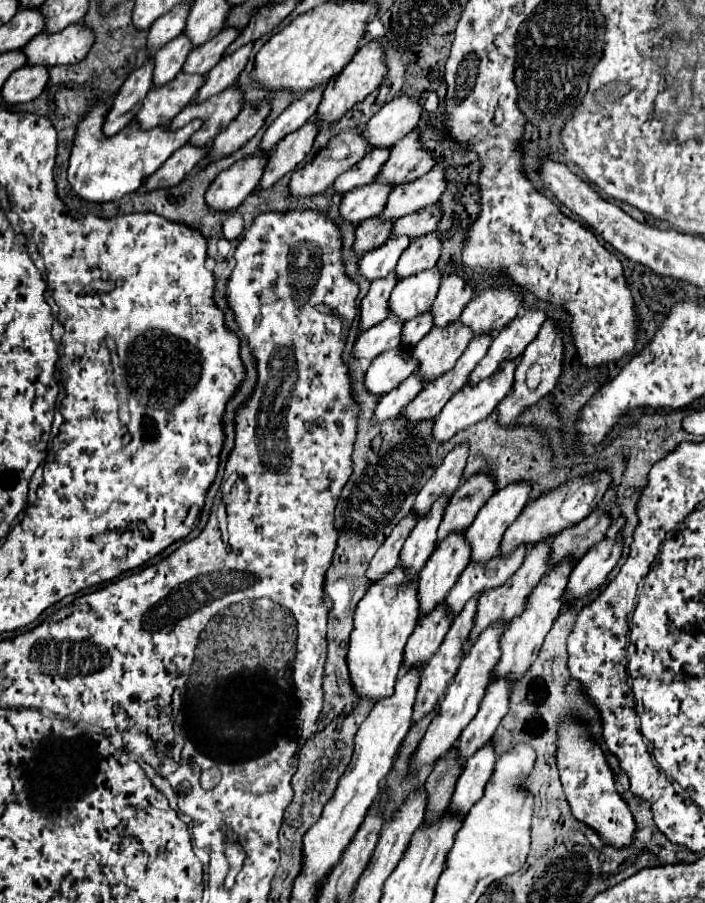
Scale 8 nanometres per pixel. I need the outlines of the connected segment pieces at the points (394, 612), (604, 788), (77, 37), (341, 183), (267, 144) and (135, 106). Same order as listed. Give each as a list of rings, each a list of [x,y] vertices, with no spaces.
[[[394,567],[386,577],[380,581],[372,583],[366,591],[366,595],[360,599],[354,615],[354,631],[350,637],[350,649],[348,649],[348,669],[350,669],[350,679],[358,695],[370,697],[370,699],[382,699],[394,693],[394,685],[398,679],[398,671],[402,667],[402,657],[404,657],[404,645],[412,633],[412,629],[418,623],[418,593],[414,593],[414,585],[418,583],[418,577],[414,581],[406,581],[402,577],[402,569]]]
[[[562,717],[558,723],[558,771],[560,781],[566,793],[566,799],[570,803],[572,815],[584,823],[590,825],[602,837],[602,841],[614,849],[622,849],[626,845],[632,845],[632,835],[636,829],[634,817],[626,805],[626,801],[620,797],[614,773],[606,763],[606,757],[598,745],[596,739],[590,737],[584,723],[580,723],[574,717]]]
[[[82,23],[68,25],[62,33],[40,33],[26,47],[28,65],[68,65],[78,63],[90,51],[94,33]]]
[[[374,149],[374,151],[368,151],[366,157],[358,165],[354,165],[352,169],[348,169],[346,173],[342,173],[336,179],[334,189],[338,193],[348,193],[348,191],[352,191],[358,185],[370,183],[380,173],[380,169],[388,161],[388,157],[390,157],[390,149]]]
[[[310,89],[310,93],[304,93],[300,99],[292,101],[284,109],[284,113],[280,113],[278,119],[274,119],[274,123],[266,129],[260,149],[270,151],[276,147],[276,143],[282,137],[300,129],[308,119],[312,119],[316,115],[320,101],[322,101],[322,89]]]
[[[148,61],[146,65],[138,67],[122,85],[120,93],[114,97],[112,101],[112,109],[106,115],[106,125],[104,125],[104,133],[110,137],[114,133],[118,133],[120,129],[126,127],[126,123],[130,123],[136,113],[142,107],[142,99],[146,97],[148,89],[152,87],[152,71],[154,71],[154,63]]]

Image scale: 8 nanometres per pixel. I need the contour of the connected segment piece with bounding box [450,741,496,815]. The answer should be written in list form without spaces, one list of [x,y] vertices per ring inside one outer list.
[[[488,741],[486,747],[478,749],[478,753],[474,753],[474,757],[470,757],[470,761],[466,761],[466,767],[456,783],[456,789],[454,789],[454,795],[450,801],[450,809],[454,809],[456,813],[462,813],[462,815],[468,813],[468,809],[482,797],[482,791],[484,791],[488,779],[492,777],[494,763],[496,763],[494,745],[492,745],[492,741]]]

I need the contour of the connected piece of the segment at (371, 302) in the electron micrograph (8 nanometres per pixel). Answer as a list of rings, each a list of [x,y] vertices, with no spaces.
[[[392,271],[388,277],[378,279],[370,285],[368,295],[362,299],[360,305],[360,329],[366,331],[372,325],[384,321],[388,317],[388,299],[390,299],[390,291],[394,289],[398,277]]]

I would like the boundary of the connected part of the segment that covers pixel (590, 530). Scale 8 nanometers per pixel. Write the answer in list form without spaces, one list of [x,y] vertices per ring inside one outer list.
[[[594,509],[586,521],[580,521],[574,525],[574,529],[564,529],[554,537],[552,541],[552,559],[550,565],[560,561],[566,555],[572,555],[574,559],[580,559],[582,553],[586,553],[594,543],[602,541],[610,527],[610,515],[602,509]]]

